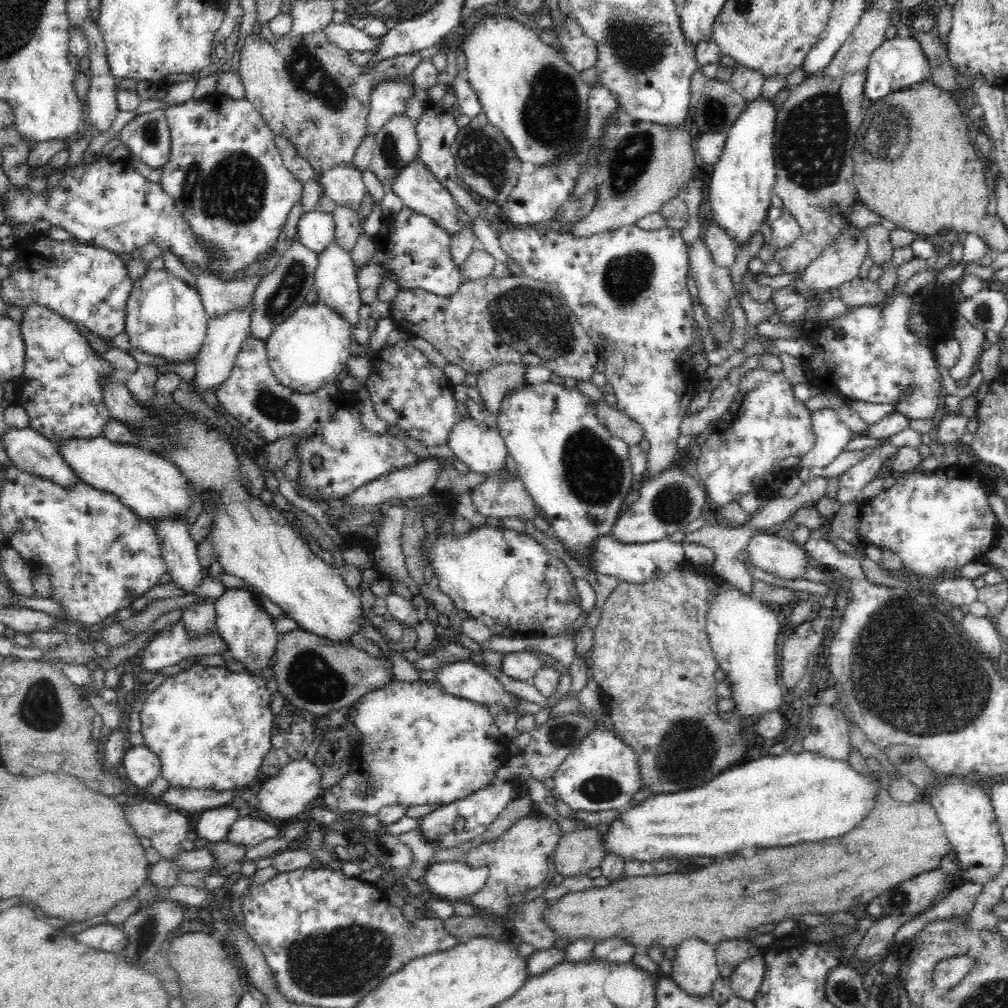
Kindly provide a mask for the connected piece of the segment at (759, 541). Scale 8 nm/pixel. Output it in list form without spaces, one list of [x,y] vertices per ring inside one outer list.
[[[776,533],[754,534],[745,548],[748,564],[777,578],[798,580],[810,568],[803,547]]]

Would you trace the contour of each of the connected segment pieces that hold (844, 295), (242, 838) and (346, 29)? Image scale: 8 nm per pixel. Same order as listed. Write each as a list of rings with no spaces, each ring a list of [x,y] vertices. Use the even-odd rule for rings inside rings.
[[[854,276],[845,286],[839,286],[838,298],[849,308],[854,306],[874,306],[882,308],[886,293],[880,290],[877,281],[868,277]]]
[[[246,816],[246,818],[238,818],[233,822],[226,836],[226,842],[251,849],[263,843],[264,840],[275,838],[279,835],[279,831],[270,821],[258,821],[252,816]]]
[[[330,20],[324,26],[324,33],[330,43],[338,45],[345,51],[369,51],[376,44],[376,37],[371,37],[369,33],[358,30],[351,21],[336,23]]]

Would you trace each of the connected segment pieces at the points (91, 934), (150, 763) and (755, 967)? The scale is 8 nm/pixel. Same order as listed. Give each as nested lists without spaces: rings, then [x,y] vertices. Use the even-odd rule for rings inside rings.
[[[101,923],[87,928],[75,936],[78,942],[82,942],[82,944],[101,952],[119,954],[118,950],[122,950],[126,946],[124,931],[108,923]]]
[[[130,746],[122,756],[120,770],[130,784],[144,789],[160,776],[160,759],[146,746]]]
[[[761,955],[740,962],[729,976],[733,996],[753,1002],[764,980],[765,972],[765,961]]]

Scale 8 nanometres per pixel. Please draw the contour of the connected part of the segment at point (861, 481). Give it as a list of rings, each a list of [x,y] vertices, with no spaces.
[[[882,444],[866,455],[864,460],[854,464],[838,476],[840,484],[836,500],[840,506],[848,506],[854,502],[861,502],[866,485],[878,478],[884,462],[898,452],[893,445]]]

